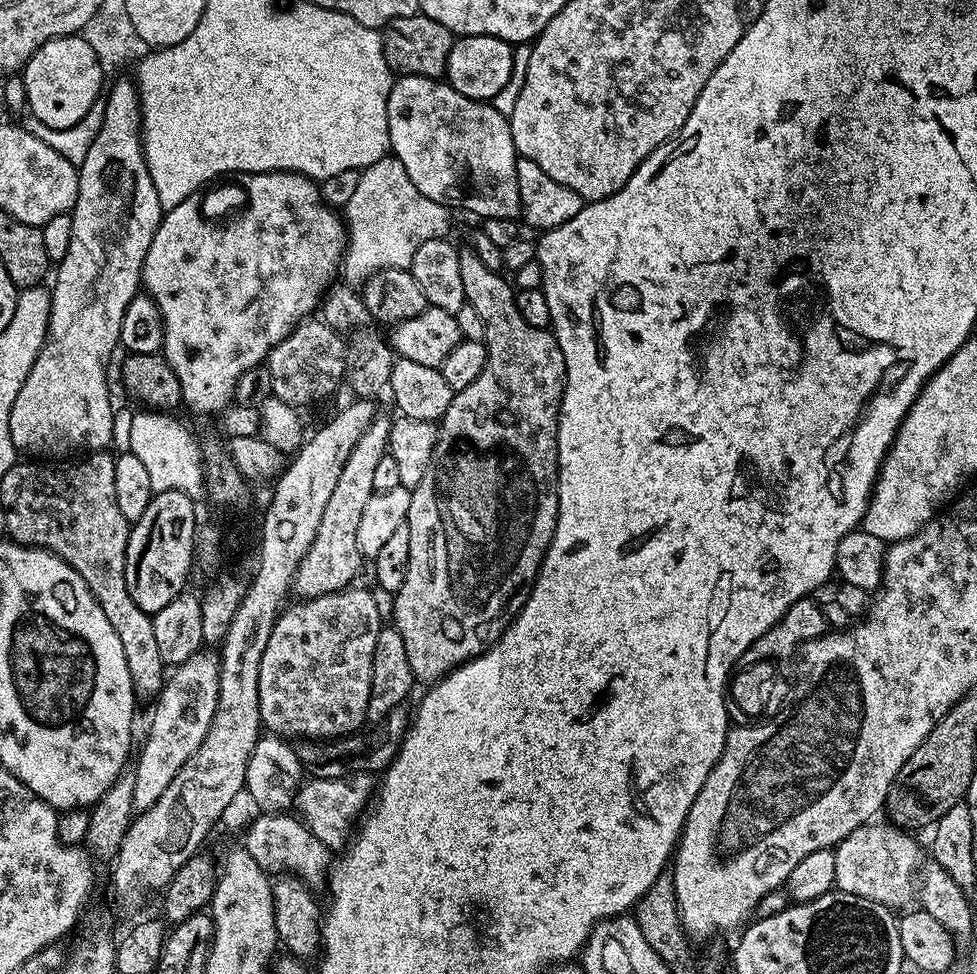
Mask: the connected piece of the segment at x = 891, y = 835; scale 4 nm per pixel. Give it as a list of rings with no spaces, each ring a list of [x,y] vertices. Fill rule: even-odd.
[[[869,822],[858,826],[834,849],[835,891],[858,894],[858,898],[870,898],[887,908],[900,910],[914,896],[914,881],[922,863],[920,848],[909,833],[891,822]]]

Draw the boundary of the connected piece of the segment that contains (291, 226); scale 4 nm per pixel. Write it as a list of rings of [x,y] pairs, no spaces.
[[[250,172],[246,176],[247,203],[235,214],[225,219],[208,219],[201,212],[199,195],[178,202],[178,206],[167,209],[161,215],[160,225],[154,234],[154,242],[150,242],[150,250],[146,250],[142,284],[147,295],[155,300],[164,319],[164,347],[162,355],[180,383],[180,395],[185,405],[189,404],[196,412],[223,413],[233,403],[236,383],[246,370],[264,364],[272,348],[292,332],[301,320],[311,317],[321,307],[322,294],[337,279],[344,261],[345,248],[348,246],[348,231],[341,213],[332,205],[324,203],[320,196],[320,184],[311,176],[303,176],[300,172]]]

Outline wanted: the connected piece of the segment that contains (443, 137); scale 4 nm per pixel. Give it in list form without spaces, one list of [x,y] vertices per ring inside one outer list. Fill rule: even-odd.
[[[400,74],[393,79],[388,99],[388,143],[391,155],[400,159],[418,190],[434,202],[457,204],[484,220],[520,216],[520,195],[514,175],[518,153],[509,117],[495,109],[492,102],[472,100],[440,78]]]

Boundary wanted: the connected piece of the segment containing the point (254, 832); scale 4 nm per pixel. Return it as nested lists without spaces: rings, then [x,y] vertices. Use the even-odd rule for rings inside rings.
[[[288,812],[259,813],[245,830],[242,841],[244,850],[254,858],[258,866],[271,873],[288,871],[299,876],[309,886],[320,885],[327,877],[330,850],[318,841],[302,820]]]

